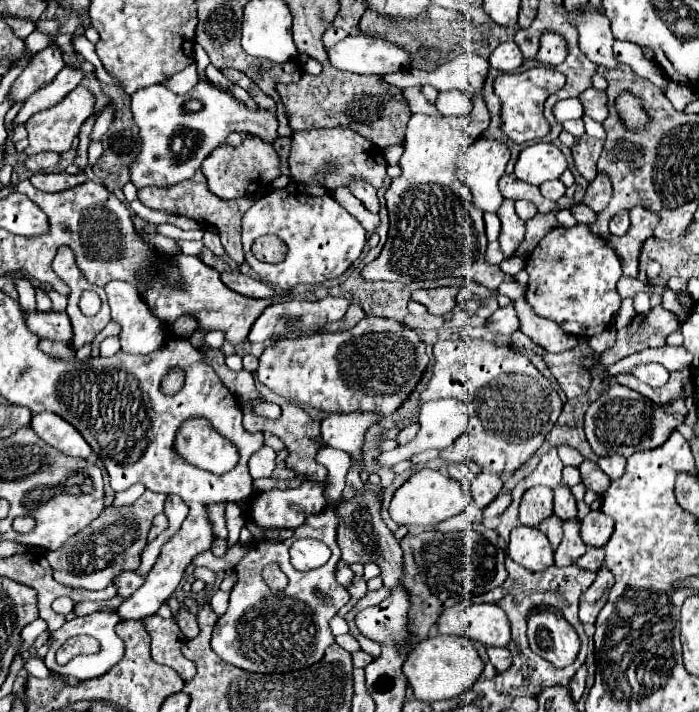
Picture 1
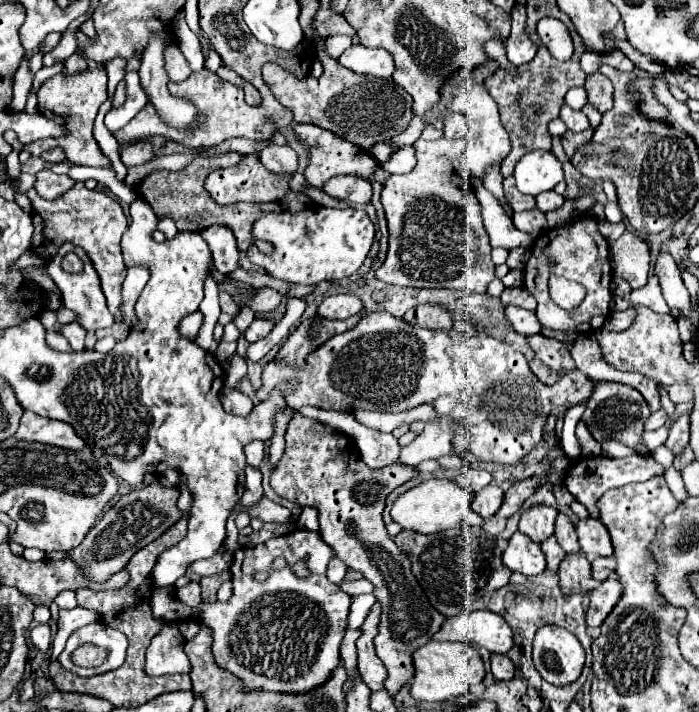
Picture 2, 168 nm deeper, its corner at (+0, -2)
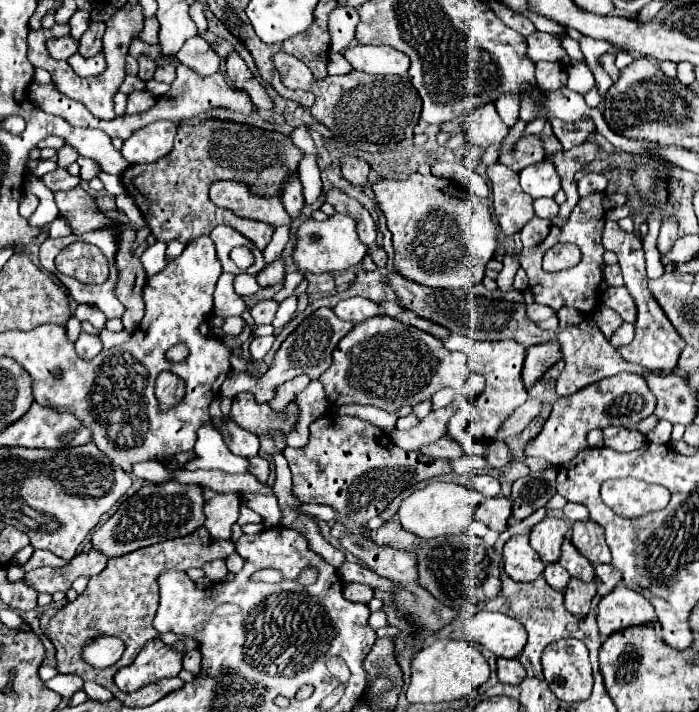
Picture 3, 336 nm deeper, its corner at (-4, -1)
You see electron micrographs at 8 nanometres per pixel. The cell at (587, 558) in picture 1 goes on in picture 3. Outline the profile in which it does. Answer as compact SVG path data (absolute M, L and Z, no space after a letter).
M595 565L595 569L597 569L597 579L603 583L603 585L607 585L609 589L615 589L615 585L621 581L621 573L619 571L615 571L611 565Z

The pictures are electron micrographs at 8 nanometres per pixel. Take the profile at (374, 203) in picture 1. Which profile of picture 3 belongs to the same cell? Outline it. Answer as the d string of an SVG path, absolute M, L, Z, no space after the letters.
M345 155L341 159L341 171L343 171L343 177L347 181L351 181L353 185L365 185L367 183L367 173L369 173L369 163L355 157L355 155Z

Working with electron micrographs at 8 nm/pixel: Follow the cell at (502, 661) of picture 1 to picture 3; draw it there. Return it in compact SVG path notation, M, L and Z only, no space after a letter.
M497 659L497 675L501 683L519 685L525 679L525 667L519 659Z

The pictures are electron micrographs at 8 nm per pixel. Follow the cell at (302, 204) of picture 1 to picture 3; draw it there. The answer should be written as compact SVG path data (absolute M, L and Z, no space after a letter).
M335 213L327 221L305 221L297 231L297 247L293 259L301 273L331 273L355 267L367 255L367 245L363 245L355 231L355 221L349 215Z

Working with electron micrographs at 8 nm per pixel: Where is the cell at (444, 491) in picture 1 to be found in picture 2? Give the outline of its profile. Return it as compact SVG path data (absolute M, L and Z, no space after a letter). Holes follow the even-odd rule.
M431 478L407 490L405 494L401 494L391 508L391 518L397 524L401 524L405 530L413 530L419 534L435 534L435 532L441 532L459 524L463 516L471 510L471 502L473 502L473 494L469 490L463 490L455 482L445 480L445 478L441 480ZM431 490L439 490L439 492L431 494Z

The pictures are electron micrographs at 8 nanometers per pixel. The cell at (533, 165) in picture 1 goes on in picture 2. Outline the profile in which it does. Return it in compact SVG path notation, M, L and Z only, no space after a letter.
M533 150L517 162L513 176L523 194L537 196L539 192L555 188L555 184L563 180L563 168L553 152Z

